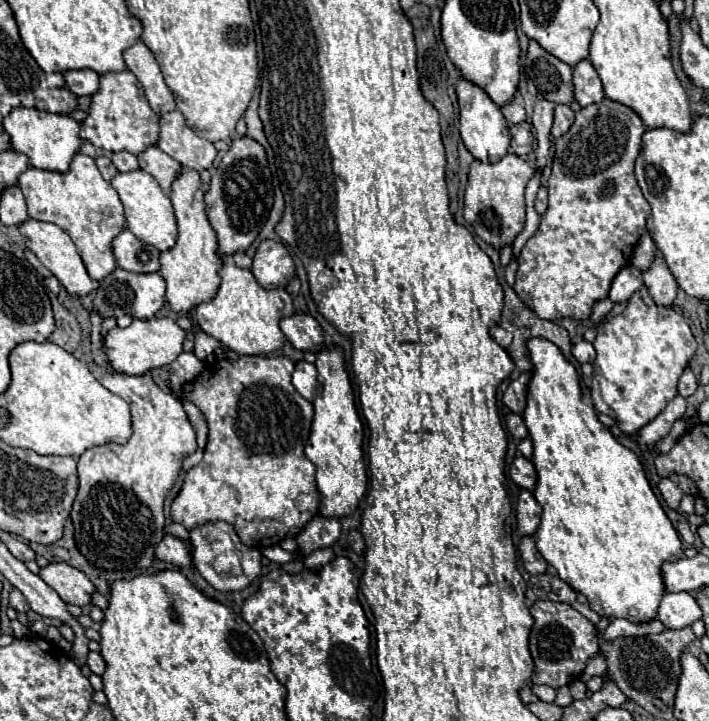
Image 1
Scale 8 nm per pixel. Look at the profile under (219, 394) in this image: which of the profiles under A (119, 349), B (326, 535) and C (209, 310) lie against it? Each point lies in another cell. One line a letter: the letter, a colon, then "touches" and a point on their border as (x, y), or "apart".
A: touches (157, 367)
B: touches (306, 523)
C: touches (259, 354)

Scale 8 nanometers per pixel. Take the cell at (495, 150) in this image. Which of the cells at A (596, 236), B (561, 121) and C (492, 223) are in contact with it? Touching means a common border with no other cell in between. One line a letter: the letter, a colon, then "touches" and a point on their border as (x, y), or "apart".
A: apart
B: apart
C: touches (490, 163)

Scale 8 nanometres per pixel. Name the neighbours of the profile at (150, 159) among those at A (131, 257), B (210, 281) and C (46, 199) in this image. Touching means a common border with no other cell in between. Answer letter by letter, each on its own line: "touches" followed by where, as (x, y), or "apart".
A: apart
B: touches (174, 179)
C: apart

